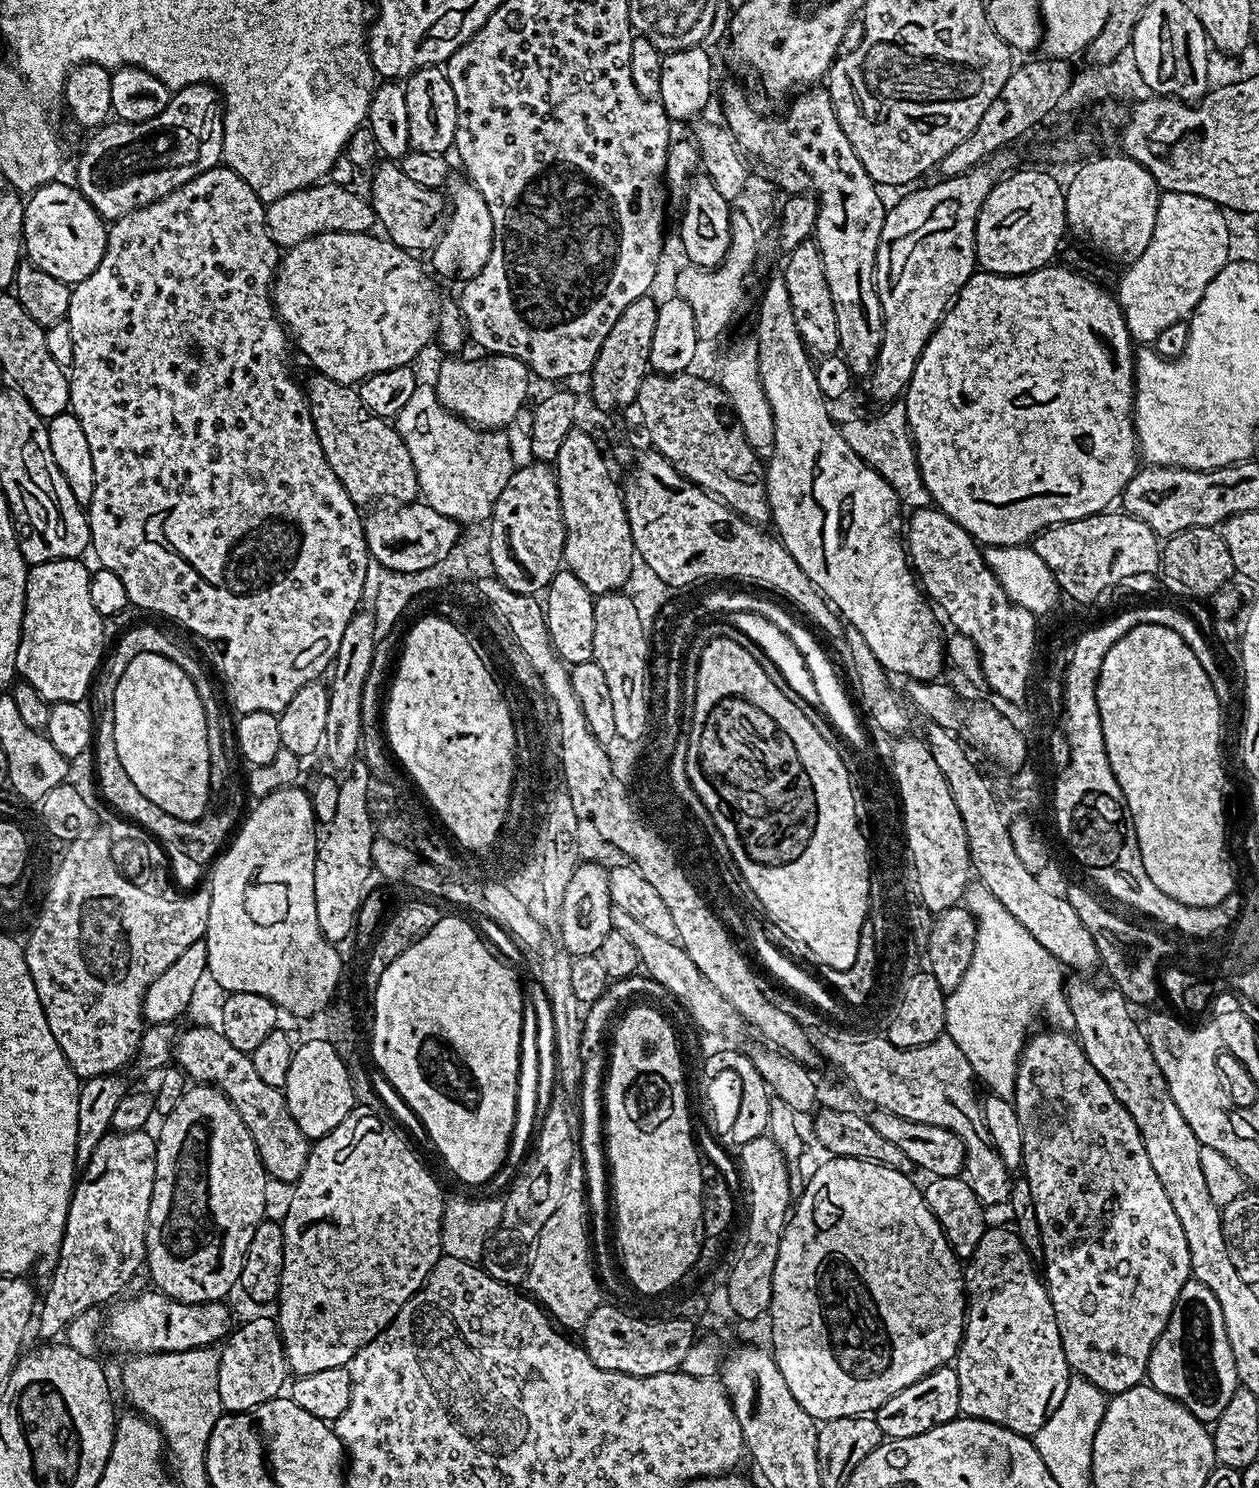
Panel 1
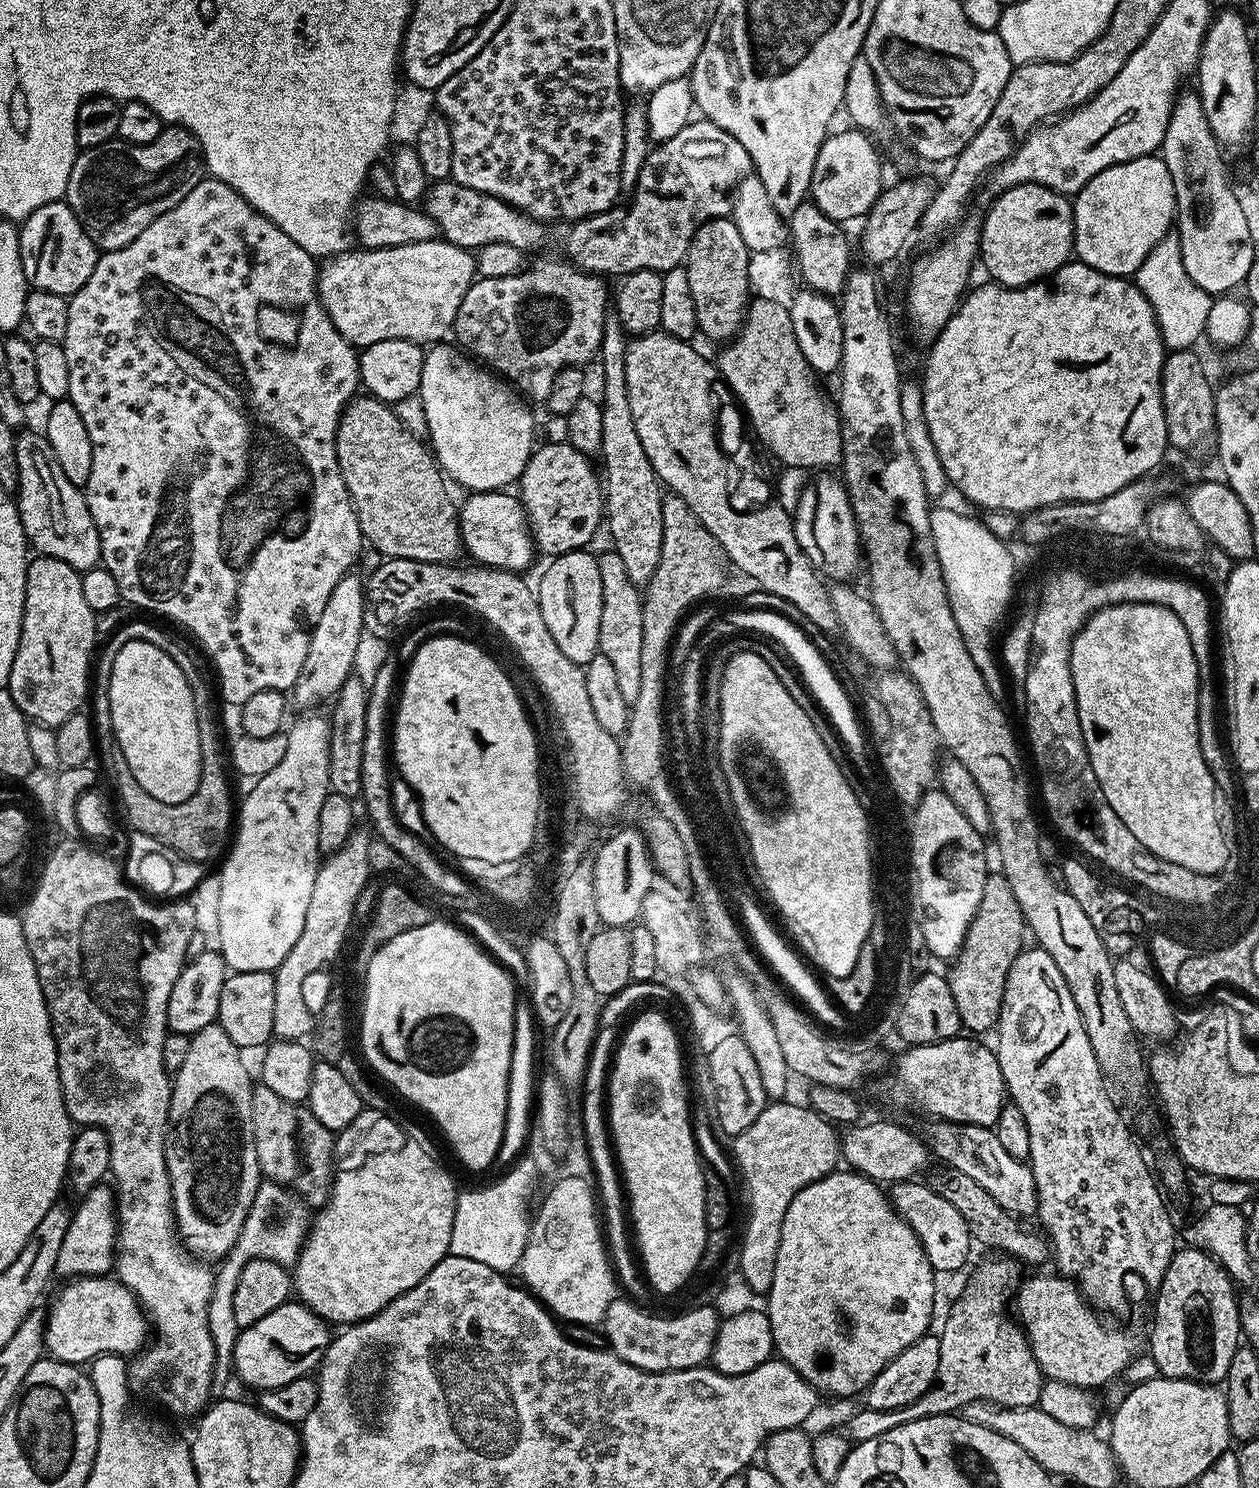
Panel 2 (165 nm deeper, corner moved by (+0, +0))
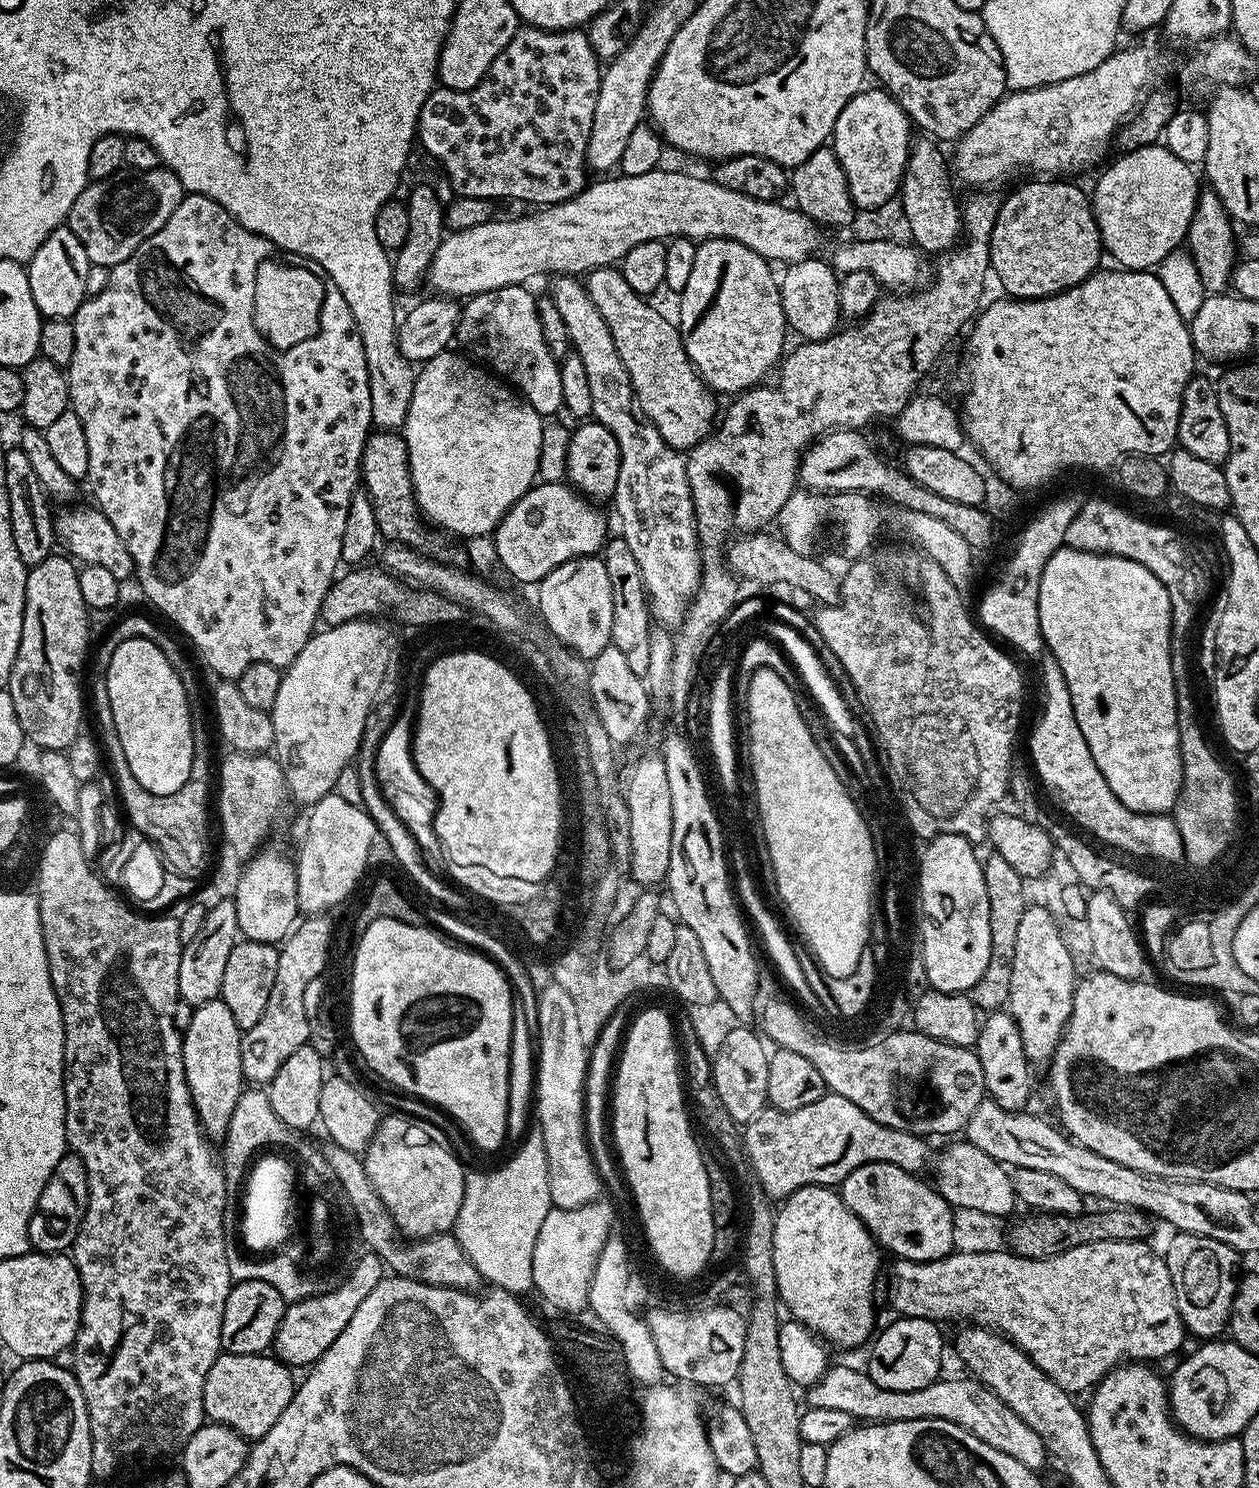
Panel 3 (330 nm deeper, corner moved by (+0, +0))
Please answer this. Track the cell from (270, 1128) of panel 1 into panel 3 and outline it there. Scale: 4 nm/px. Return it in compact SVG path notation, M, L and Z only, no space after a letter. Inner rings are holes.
M328 1142L325 1145L322 1148L324 1156L337 1175L340 1190L345 1192L354 1208L354 1224L360 1227L360 1236L365 1244L363 1247L369 1252L376 1253L383 1260L384 1267L389 1273L414 1282L443 1288L457 1288L463 1292L471 1292L481 1287L479 1286L482 1284L480 1272L474 1266L474 1262L470 1262L470 1258L456 1241L455 1235L402 1238L394 1218L386 1210L382 1198L376 1193L366 1174L363 1159L355 1152L342 1150L342 1146L337 1144Z

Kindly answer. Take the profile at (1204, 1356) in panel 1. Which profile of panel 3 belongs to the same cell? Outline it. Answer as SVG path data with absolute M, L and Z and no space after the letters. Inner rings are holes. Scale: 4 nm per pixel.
M1176 1232L1173 1237L1168 1244L1166 1259L1184 1327L1191 1335L1193 1332L1196 1336L1204 1336L1200 1338L1219 1337L1228 1327L1228 1315L1232 1312L1238 1279L1236 1267L1241 1257L1226 1246L1226 1242L1218 1242L1214 1238L1189 1232Z

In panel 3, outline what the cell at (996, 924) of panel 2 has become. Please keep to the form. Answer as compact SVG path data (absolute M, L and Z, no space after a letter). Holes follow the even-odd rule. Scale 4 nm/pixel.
M988 854L987 857L985 855L982 863L984 865L986 894L990 902L990 962L986 962L986 970L982 970L982 978L978 978L978 982L972 987L970 995L977 1009L981 1013L989 1014L1001 1011L1010 998L1010 977L1014 974L1014 949L1018 943L1018 925L1022 922L1022 914L1026 907L1026 899L1024 900L1026 880L1025 877L1018 874L1018 870L1014 870L1014 866L1010 866L1010 862L1006 862L1006 858L1001 856Z

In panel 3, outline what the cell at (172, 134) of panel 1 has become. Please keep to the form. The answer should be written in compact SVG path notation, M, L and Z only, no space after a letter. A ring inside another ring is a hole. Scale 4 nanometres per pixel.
M166 167L145 172L121 170L85 186L68 212L66 227L82 242L90 263L110 270L118 262L126 262L150 234L162 230L185 195L182 182Z

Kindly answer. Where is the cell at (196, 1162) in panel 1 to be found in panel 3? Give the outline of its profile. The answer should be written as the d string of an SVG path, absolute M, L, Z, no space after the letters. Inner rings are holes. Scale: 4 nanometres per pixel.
M219 998L195 1005L190 1026L182 1033L184 1073L192 1104L205 1136L212 1142L223 1141L228 1135L234 1108L238 1105L240 1093L246 1088L242 1070L241 1035L238 1022L234 1022L234 1014L230 1014L226 1002Z

